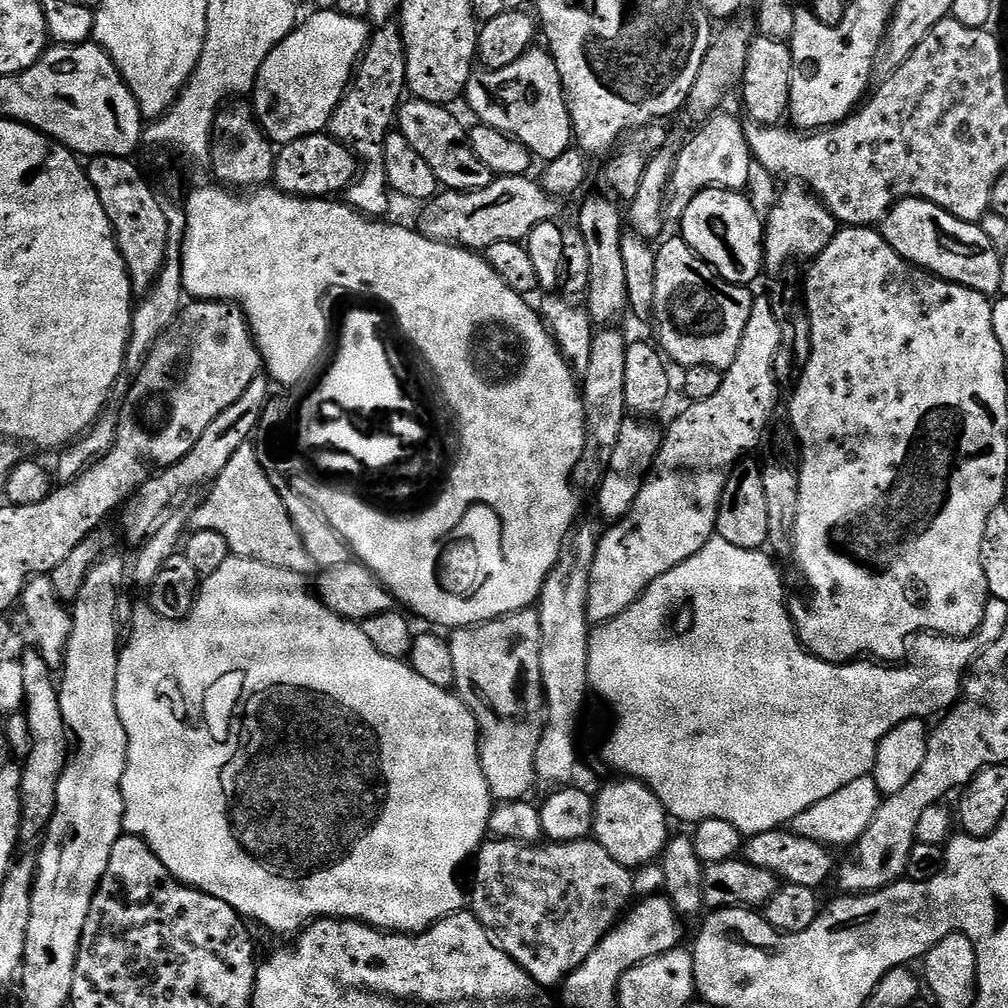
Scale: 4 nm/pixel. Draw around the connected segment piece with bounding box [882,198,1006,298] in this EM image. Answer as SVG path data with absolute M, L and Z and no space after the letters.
M913 198L900 200L889 208L882 221L882 234L899 256L925 272L983 292L989 298L1000 292L1006 264L1000 261L1001 249L986 238L980 224L962 222L962 218L950 214L934 202Z

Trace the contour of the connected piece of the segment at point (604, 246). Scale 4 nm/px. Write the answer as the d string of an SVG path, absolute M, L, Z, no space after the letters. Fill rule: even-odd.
M604 196L590 197L581 206L578 221L580 233L586 238L586 250L590 253L590 282L586 293L586 307L588 315L600 326L611 325L623 312L629 311L626 265L622 263L622 238L626 231L626 216L615 199Z

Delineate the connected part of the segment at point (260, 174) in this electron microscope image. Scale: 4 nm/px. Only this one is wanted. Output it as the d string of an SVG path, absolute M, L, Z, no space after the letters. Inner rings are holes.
M244 98L227 101L212 124L210 165L212 164L217 178L220 179L217 181L236 190L251 190L267 185L276 175L277 155L272 140L257 120L253 105Z

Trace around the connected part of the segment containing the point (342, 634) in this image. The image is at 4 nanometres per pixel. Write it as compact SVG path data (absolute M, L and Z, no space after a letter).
M229 555L226 562L222 562L221 568L214 570L214 574L203 577L200 590L196 593L195 606L191 614L184 620L162 619L156 615L151 607L137 607L132 613L130 626L132 633L127 633L126 643L120 650L120 661L118 662L118 682L116 683L116 705L118 706L118 718L121 722L123 736L127 740L126 751L123 753L123 772L120 778L120 794L124 803L124 826L123 831L130 836L142 838L154 850L154 854L184 884L192 888L202 890L214 898L222 898L238 913L239 916L249 921L257 920L264 928L272 932L289 932L295 934L313 920L321 918L335 918L337 920L358 920L361 924L369 924L371 928L379 928L386 932L402 932L415 934L425 932L430 926L438 921L453 916L455 912L461 911L466 904L466 892L460 889L456 881L456 871L464 859L471 857L479 849L486 839L488 832L488 818L494 807L492 791L488 788L486 778L482 774L480 765L480 743L476 734L476 723L472 717L472 711L464 705L455 691L434 686L434 682L426 682L426 678L417 674L411 663L387 658L380 650L371 645L363 627L355 621L342 619L340 615L321 603L319 595L313 594L304 585L305 577L298 572L282 570L274 566L266 566L257 560L247 560L241 556Z

